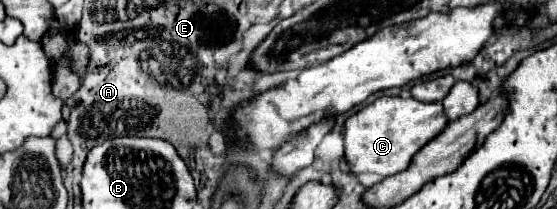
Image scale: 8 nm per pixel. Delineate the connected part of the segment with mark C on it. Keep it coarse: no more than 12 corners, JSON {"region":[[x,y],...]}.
{"region":[[382,96],[346,120],[354,174],[392,176],[436,138],[440,102]]}

